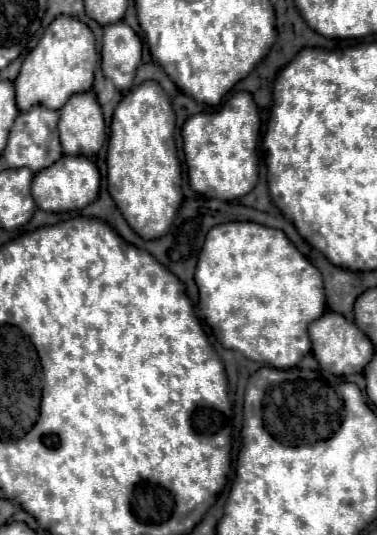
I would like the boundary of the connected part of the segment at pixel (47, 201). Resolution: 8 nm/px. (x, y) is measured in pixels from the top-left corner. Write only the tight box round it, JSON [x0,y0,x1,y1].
[33,156,99,212]

